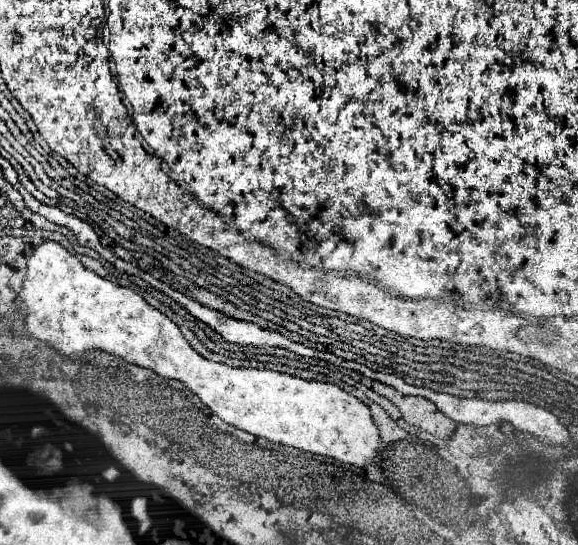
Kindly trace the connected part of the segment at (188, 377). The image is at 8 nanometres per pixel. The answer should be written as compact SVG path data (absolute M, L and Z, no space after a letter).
M45 240L29 258L29 272L23 284L19 300L25 302L25 328L21 334L39 338L55 346L61 354L75 360L87 350L105 350L109 354L121 356L131 364L139 364L155 370L163 378L173 378L189 386L205 406L209 406L223 422L255 434L257 438L267 438L283 446L299 448L311 454L321 454L335 458L345 464L365 466L373 460L379 446L379 432L371 420L369 408L361 404L355 396L343 392L339 386L317 380L303 380L291 374L259 368L233 368L213 360L205 360L181 334L179 326L167 318L163 312L149 306L135 290L117 286L93 270L87 270L71 252L67 252L59 242Z

